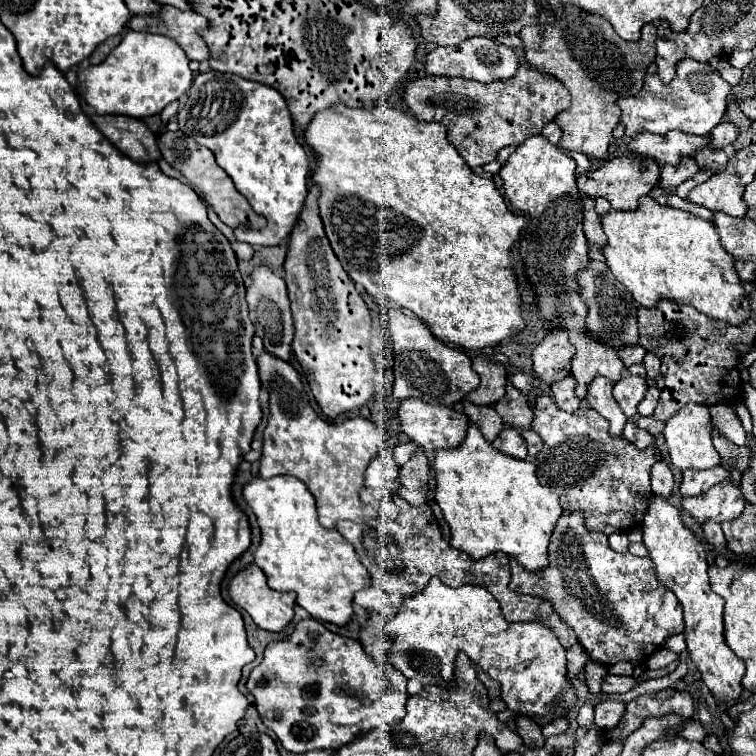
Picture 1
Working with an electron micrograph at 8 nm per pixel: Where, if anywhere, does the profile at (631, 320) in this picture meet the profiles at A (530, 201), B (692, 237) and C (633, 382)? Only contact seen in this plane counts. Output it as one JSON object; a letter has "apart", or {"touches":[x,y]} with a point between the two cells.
{"A":{"touches":[586,311]},"B":{"touches":[621,284]},"C":"apart"}

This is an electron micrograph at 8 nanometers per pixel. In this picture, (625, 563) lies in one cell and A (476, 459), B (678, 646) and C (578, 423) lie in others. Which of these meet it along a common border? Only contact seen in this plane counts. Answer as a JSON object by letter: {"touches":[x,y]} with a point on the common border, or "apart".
{"A":{"touches":[547,551]},"B":{"touches":[670,635]},"C":{"touches":[585,523]}}

